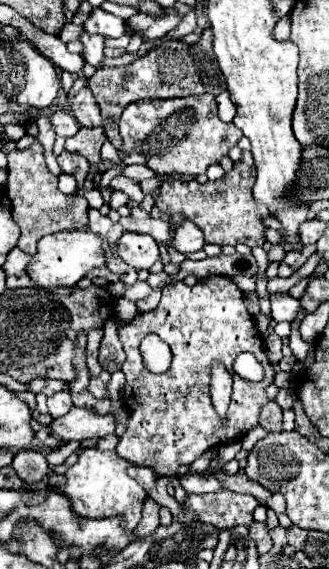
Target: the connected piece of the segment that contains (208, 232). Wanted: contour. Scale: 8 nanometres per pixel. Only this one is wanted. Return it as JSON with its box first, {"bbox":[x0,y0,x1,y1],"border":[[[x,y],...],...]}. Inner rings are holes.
{"bbox":[157,151,271,247],"border":[[[243,151],[241,159],[233,163],[233,169],[223,175],[219,181],[197,183],[195,179],[167,179],[161,183],[157,191],[157,207],[165,215],[185,213],[189,221],[193,221],[203,233],[207,243],[215,245],[237,245],[245,243],[249,247],[257,247],[265,243],[265,225],[263,219],[271,215],[269,207],[257,203],[253,199],[253,183],[255,183],[255,165],[249,151]]]}

